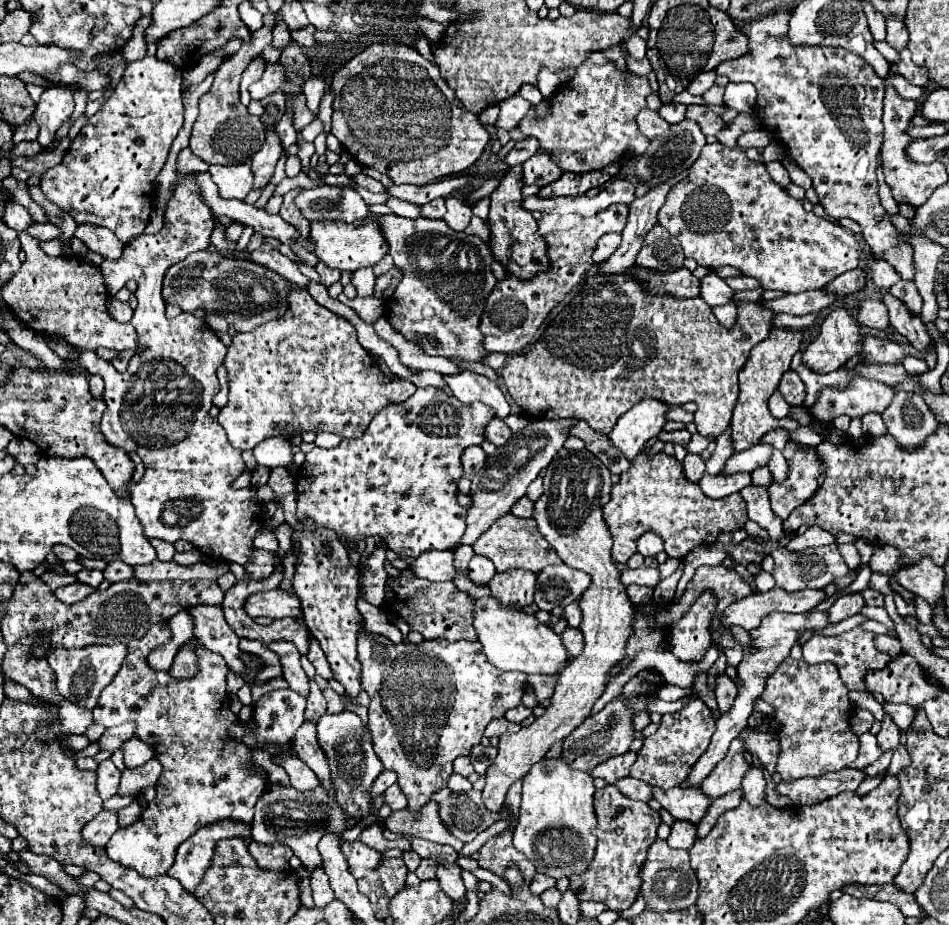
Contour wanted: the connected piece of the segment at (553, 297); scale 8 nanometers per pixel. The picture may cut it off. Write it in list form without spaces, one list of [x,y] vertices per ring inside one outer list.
[[[613,205],[593,217],[579,215],[545,215],[539,221],[539,233],[545,237],[549,245],[549,261],[551,267],[545,273],[539,273],[531,281],[519,281],[507,275],[501,283],[495,285],[493,295],[487,297],[485,313],[481,317],[481,333],[485,335],[485,349],[489,353],[519,353],[527,345],[535,341],[535,333],[541,323],[547,319],[549,311],[557,307],[557,303],[573,291],[585,277],[585,273],[593,267],[593,249],[597,239],[611,231],[623,231],[627,223],[629,207]]]

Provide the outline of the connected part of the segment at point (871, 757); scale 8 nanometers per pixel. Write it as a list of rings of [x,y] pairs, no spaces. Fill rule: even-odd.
[[[863,733],[859,735],[859,757],[849,765],[855,769],[865,769],[867,765],[875,763],[883,751],[877,747],[877,737],[873,733]]]

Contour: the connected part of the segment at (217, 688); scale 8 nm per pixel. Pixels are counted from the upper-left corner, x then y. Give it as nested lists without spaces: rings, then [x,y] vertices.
[[[169,621],[155,623],[141,639],[131,641],[121,671],[101,691],[99,703],[93,709],[93,721],[97,725],[137,725],[137,737],[153,747],[157,761],[163,765],[161,779],[155,785],[157,795],[141,821],[119,829],[105,847],[109,859],[145,877],[167,873],[173,865],[177,845],[195,831],[225,819],[245,825],[253,823],[253,807],[269,783],[265,775],[253,773],[249,767],[253,763],[253,751],[263,749],[269,741],[277,745],[289,743],[293,731],[301,727],[305,711],[305,699],[301,695],[291,689],[277,689],[257,701],[249,723],[241,723],[229,709],[229,667],[221,655],[197,645],[199,673],[193,679],[173,679],[169,671],[151,669],[147,657],[169,641]]]

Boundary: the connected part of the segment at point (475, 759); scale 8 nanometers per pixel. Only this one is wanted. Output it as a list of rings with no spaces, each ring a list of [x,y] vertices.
[[[479,743],[471,751],[471,763],[473,763],[473,767],[479,775],[485,775],[487,767],[493,763],[495,757],[497,757],[497,747],[491,747],[491,745],[481,745]]]

